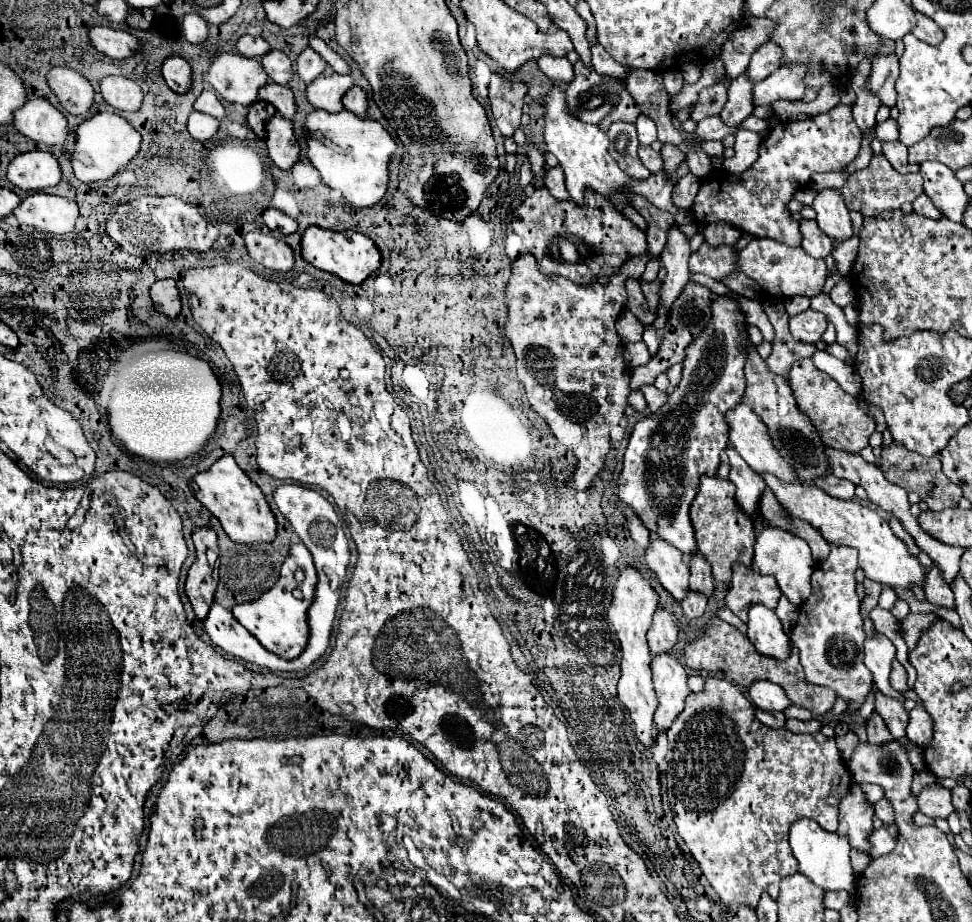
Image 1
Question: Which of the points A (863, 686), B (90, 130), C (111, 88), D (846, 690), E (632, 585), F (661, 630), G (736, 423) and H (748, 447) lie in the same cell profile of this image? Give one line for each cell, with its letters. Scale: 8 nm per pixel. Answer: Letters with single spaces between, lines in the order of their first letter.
A D
B
C
E
F
G H

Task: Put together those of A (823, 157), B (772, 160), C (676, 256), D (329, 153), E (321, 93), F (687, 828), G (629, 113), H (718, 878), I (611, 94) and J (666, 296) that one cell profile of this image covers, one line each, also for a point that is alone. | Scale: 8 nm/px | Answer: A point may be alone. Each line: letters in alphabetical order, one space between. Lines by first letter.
A B
C J
D
E
F H
G
I

